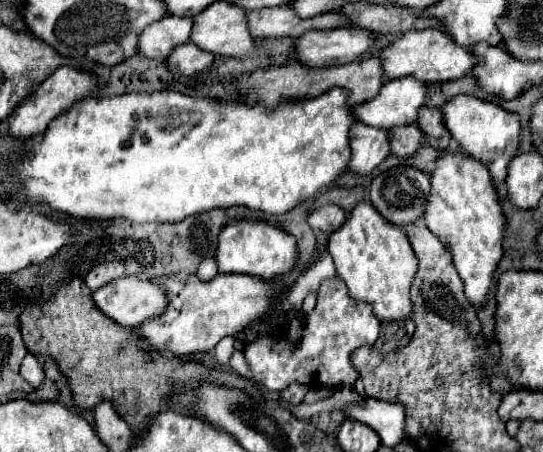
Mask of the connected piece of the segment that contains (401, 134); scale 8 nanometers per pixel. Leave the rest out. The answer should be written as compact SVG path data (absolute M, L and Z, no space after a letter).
M414 123L414 125L390 129L390 139L392 139L390 147L392 147L394 155L398 155L398 157L410 157L410 155L414 155L422 147L424 133Z

